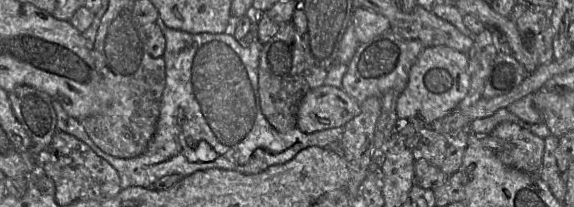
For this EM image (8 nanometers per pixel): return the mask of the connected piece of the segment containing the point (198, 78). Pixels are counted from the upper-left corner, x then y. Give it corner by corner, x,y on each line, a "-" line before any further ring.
160,19
156,24
166,39
162,56
165,62
165,87
155,133
147,149
140,156
123,159
104,153
89,138
79,120
69,116
56,99
52,98
51,101
57,117
57,131
76,137
89,146
97,156
107,161
118,172
122,189
132,186
149,189
153,183
165,176
176,174
186,177
212,168
233,170
246,175
258,174
268,167
288,162
305,148
312,146
330,148
338,145
344,127
321,130
311,134
305,134
295,127
285,133
279,133
267,122
260,109
258,93
258,65
263,45
258,38
256,23
252,22
250,33
253,36
253,42
247,48
242,47
229,32
189,34
168,28

